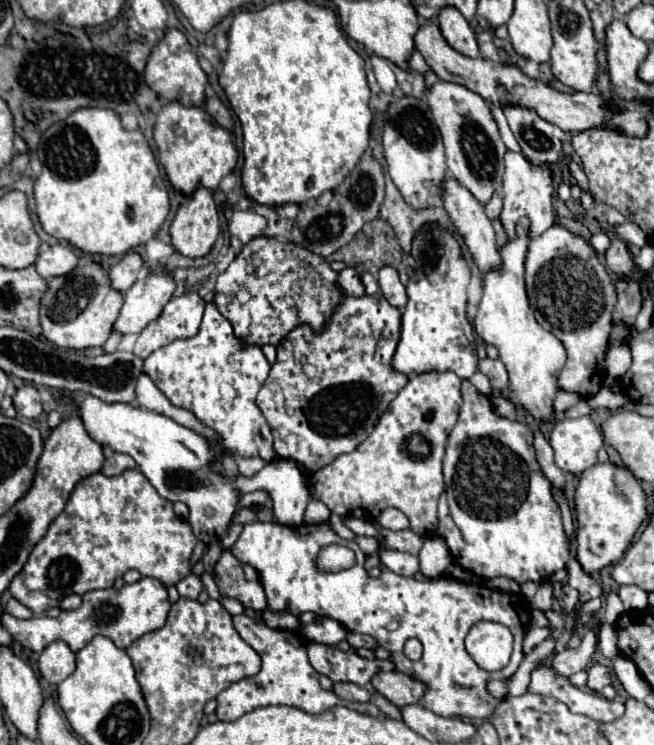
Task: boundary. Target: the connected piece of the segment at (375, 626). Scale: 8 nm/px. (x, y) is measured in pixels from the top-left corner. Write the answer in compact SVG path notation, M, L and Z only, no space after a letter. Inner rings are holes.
M276 522L244 524L242 534L230 550L242 564L250 564L260 572L260 584L266 588L268 608L272 612L294 612L294 616L300 616L302 612L314 612L318 616L338 620L350 632L372 636L378 646L390 652L390 662L394 662L400 672L414 674L428 682L428 692L418 704L438 716L478 720L490 718L500 700L496 700L486 690L486 684L492 680L492 676L514 676L520 662L524 660L522 642L526 624L522 622L522 614L528 612L528 604L520 594L490 590L486 586L466 584L454 578L418 582L414 578L398 576L388 568L384 568L384 578L370 578L364 568L364 552L358 548L358 544L340 538L326 522L302 524L294 528ZM330 544L340 544L354 550L356 564L336 574L320 570L316 558L320 548ZM478 620L500 622L514 634L512 660L506 668L494 674L478 668L478 664L464 650L464 636ZM412 636L416 636L424 646L424 654L418 662L408 660L402 652L404 642Z

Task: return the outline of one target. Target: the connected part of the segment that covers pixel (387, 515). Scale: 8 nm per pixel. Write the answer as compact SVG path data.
M386 508L378 516L378 524L388 530L404 530L408 528L408 518L398 508Z

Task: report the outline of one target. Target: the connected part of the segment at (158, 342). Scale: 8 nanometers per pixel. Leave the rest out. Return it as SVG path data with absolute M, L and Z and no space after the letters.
M188 292L180 298L172 298L162 316L152 322L136 340L134 354L142 360L160 346L170 344L176 338L190 338L198 332L204 312L204 300L196 292Z

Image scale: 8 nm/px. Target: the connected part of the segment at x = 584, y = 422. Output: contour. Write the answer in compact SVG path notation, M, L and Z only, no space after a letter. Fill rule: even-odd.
M590 416L558 420L550 434L550 446L554 448L558 468L576 476L598 462L598 450L602 444L602 432Z

